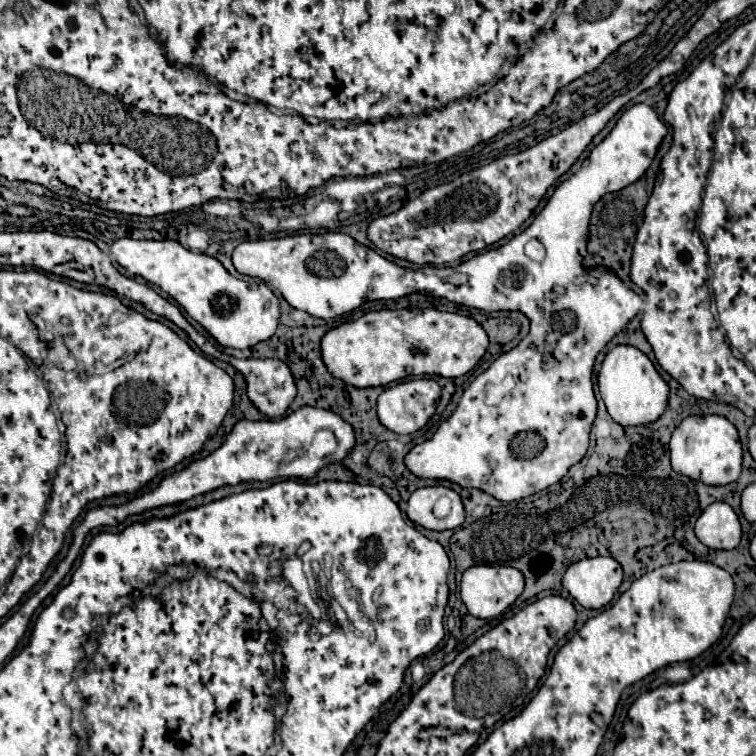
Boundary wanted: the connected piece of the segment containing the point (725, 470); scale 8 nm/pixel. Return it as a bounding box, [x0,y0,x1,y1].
[669,416,741,486]

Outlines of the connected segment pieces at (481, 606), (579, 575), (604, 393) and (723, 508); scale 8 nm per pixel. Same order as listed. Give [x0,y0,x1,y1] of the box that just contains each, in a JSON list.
[[461,566,523,618],[563,558,623,608],[599,346,669,426],[695,502,741,550]]

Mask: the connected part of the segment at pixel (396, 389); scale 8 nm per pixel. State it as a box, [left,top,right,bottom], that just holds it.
[377,378,441,434]

